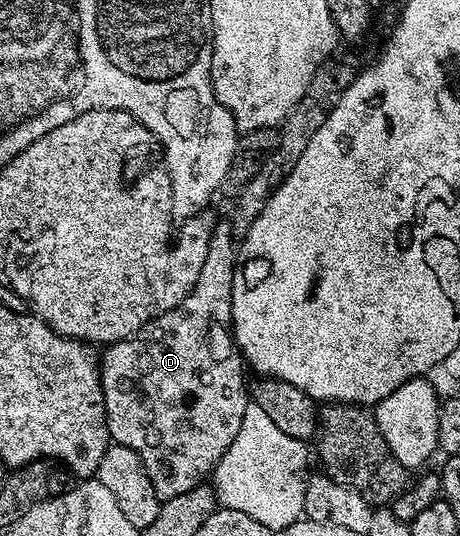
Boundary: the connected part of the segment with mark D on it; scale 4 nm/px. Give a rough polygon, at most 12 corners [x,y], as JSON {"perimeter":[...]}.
{"perimeter":[[236,237],[100,356],[111,441],[159,501],[203,483],[248,403]]}

